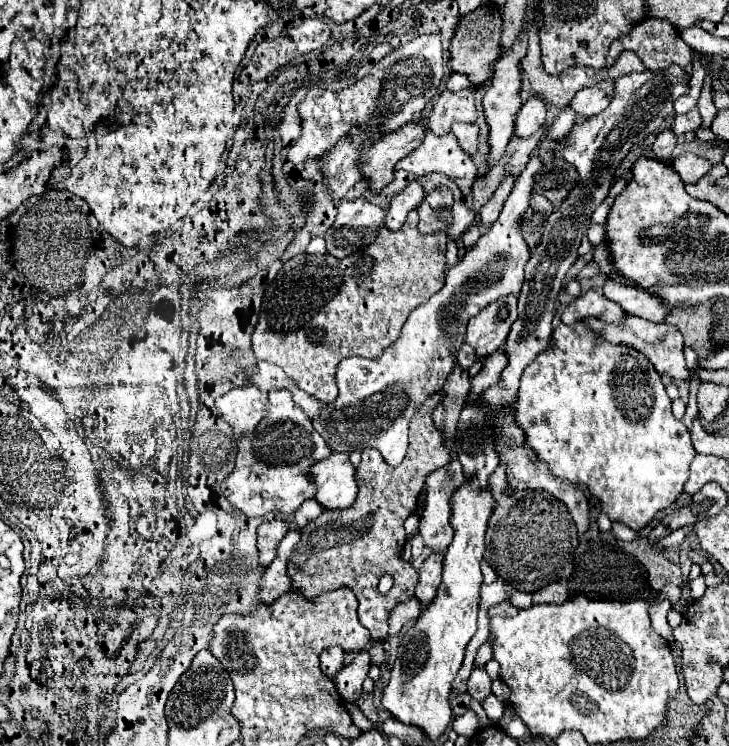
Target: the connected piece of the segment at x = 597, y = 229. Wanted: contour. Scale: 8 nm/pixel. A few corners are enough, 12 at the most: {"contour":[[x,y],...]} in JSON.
{"contour":[[599,224],[587,230],[587,238],[593,246],[605,240],[605,228]]}

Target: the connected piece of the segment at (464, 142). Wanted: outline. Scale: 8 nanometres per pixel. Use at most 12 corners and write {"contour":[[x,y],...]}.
{"contour":[[453,124],[451,132],[467,154],[477,152],[477,126]]}

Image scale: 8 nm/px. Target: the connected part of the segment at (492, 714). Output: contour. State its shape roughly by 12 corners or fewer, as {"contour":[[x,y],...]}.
{"contour":[[495,694],[481,702],[485,714],[495,722],[503,716],[503,704]]}

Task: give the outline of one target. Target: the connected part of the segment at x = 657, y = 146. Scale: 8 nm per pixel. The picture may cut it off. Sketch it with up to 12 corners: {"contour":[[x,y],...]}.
{"contour":[[671,128],[657,134],[653,152],[665,162],[671,160],[675,134]]}

